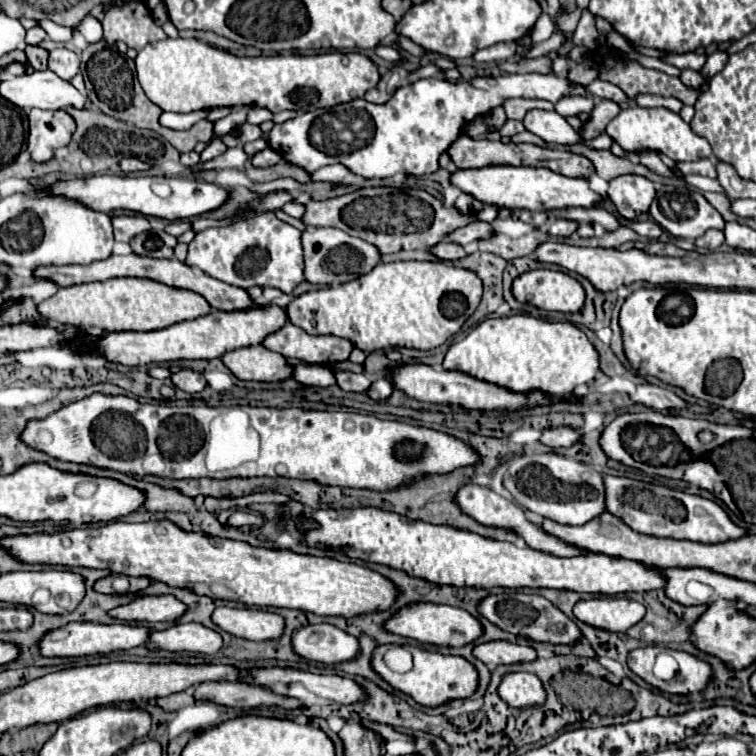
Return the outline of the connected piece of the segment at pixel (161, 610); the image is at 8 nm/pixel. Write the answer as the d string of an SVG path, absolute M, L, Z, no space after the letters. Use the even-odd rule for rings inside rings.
M139 596L129 604L113 608L109 616L127 622L175 622L185 612L185 604L181 604L175 596Z

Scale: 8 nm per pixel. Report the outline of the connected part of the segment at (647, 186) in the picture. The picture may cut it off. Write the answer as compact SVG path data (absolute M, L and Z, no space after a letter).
M623 174L609 182L607 196L615 208L629 220L637 218L643 212L649 212L649 206L655 198L655 186L651 180L639 174Z

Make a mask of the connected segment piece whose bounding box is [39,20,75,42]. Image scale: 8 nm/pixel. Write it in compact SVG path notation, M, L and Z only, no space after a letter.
M43 20L43 22L39 22L39 26L49 34L49 38L51 40L55 40L55 42L69 42L71 38L73 38L73 28L65 28L65 26L57 26L57 24L53 24L51 20Z

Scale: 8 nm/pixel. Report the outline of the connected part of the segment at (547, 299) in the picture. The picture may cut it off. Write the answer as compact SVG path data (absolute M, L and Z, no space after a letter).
M529 270L513 280L513 296L541 310L577 312L585 302L583 286L559 270Z

